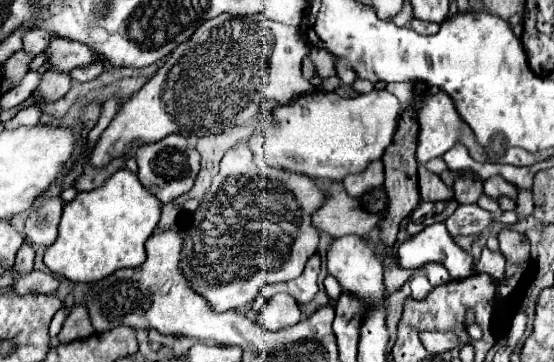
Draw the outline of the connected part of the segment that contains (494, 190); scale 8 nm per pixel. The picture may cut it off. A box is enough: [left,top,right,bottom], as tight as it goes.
[484,176,518,198]

